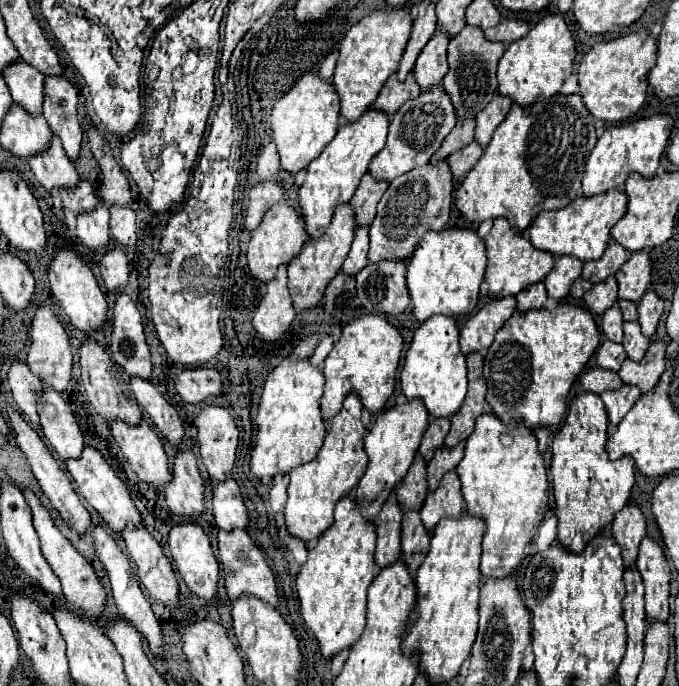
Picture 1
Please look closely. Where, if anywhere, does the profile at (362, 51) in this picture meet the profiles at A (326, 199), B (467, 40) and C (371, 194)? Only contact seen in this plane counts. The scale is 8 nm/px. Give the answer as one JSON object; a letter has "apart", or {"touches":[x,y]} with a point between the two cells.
{"A":{"touches":[360,116]},"B":"apart","C":"apart"}

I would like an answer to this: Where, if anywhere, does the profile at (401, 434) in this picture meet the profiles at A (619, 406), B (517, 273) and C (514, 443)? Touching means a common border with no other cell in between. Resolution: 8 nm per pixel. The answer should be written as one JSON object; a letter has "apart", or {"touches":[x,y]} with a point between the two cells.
{"A":"apart","B":"apart","C":"apart"}

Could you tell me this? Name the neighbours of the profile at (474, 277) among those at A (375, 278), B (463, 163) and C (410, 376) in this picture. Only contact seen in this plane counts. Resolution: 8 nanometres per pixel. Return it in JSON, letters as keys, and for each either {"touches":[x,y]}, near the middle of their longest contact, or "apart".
{"A":{"touches":[406,283]},"B":"apart","C":{"touches":[439,313]}}

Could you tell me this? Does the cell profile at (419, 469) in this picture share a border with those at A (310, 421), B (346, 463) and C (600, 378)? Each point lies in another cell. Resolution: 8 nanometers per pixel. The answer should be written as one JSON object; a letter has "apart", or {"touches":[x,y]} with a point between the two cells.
{"A":"apart","B":"apart","C":"apart"}

